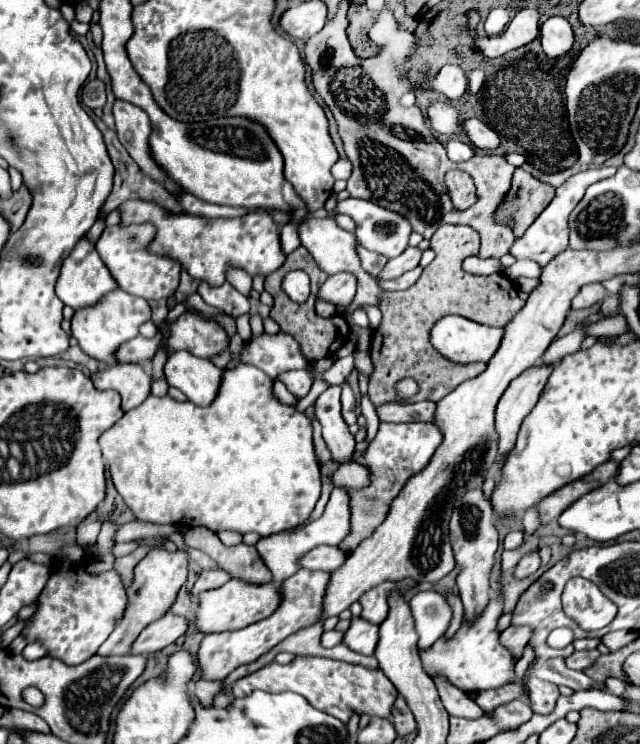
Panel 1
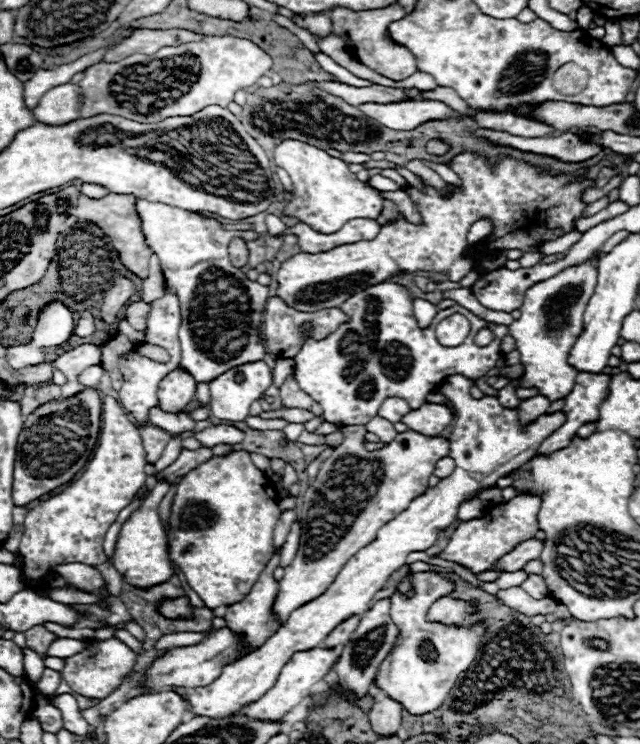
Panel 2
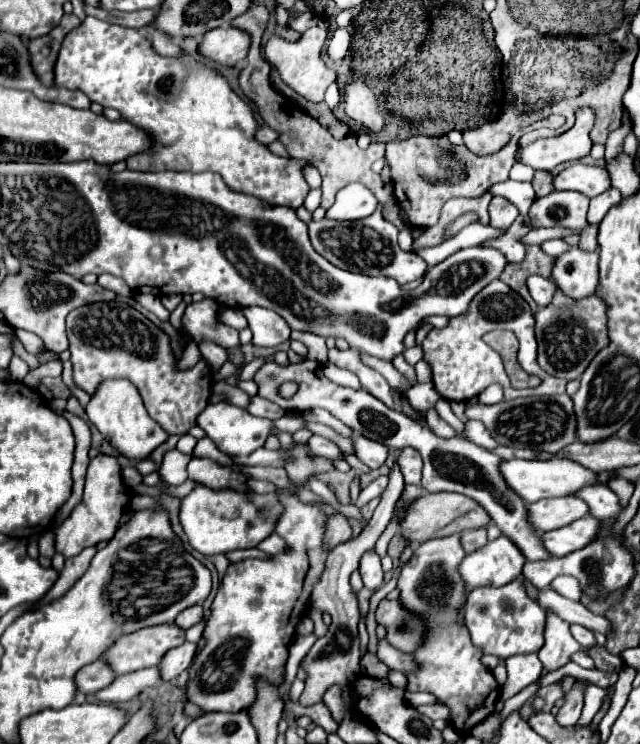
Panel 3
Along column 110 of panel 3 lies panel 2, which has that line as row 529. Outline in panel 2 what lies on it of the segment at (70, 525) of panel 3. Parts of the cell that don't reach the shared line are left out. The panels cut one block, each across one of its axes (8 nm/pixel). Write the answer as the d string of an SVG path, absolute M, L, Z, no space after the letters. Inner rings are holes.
M526 494L514 496L506 504L496 504L496 506L492 506L492 510L486 508L482 518L476 518L470 522L460 522L460 526L452 534L448 546L436 558L464 564L472 572L486 572L502 554L510 552L516 544L532 538L538 532L538 520L536 520L538 510L540 510L540 498L526 496Z

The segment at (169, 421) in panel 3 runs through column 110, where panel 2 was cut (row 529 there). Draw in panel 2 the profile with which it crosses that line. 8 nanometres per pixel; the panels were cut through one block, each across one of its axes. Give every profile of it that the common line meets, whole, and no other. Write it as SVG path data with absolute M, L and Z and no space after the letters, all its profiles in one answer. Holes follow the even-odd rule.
M344 426L344 442L338 448L334 448L332 456L322 464L318 476L310 480L310 486L304 492L304 504L300 512L300 548L294 562L284 568L284 578L280 580L278 598L274 604L274 614L280 622L286 622L290 612L294 612L298 606L324 594L342 570L342 566L352 558L352 554L370 544L376 538L376 532L388 520L406 510L406 506L428 488L428 478L432 476L436 462L450 456L450 440L440 436L422 436L414 430L408 430L400 432L384 448L368 452L362 444L364 434L364 426Z

